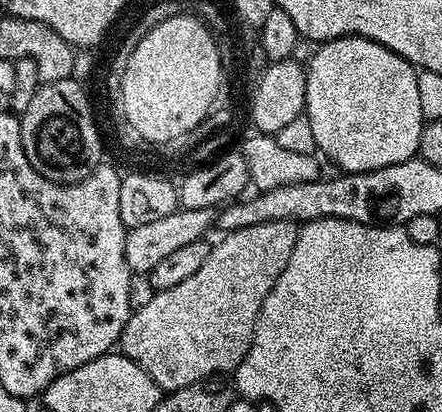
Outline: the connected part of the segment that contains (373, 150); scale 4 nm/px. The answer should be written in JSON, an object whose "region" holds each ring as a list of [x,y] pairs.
{"region":[[[335,38],[319,43],[311,51],[306,69],[306,117],[314,131],[317,151],[334,162],[337,171],[370,172],[390,168],[390,164],[402,164],[419,155],[426,119],[418,96],[417,67],[369,38]]]}

